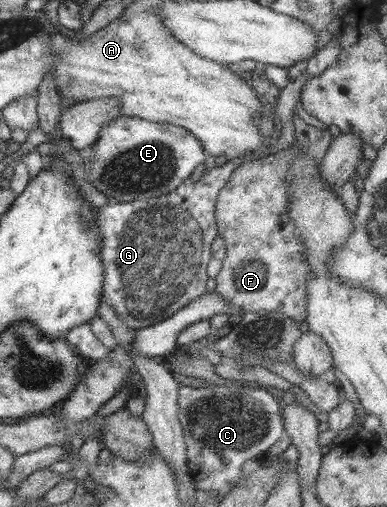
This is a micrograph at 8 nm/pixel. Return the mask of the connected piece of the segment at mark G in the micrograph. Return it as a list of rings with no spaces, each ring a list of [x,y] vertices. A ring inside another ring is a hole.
[[[265,141],[263,144],[265,147],[255,149],[255,152],[250,152],[248,155],[229,159],[221,167],[209,169],[195,183],[187,180],[167,194],[150,198],[142,203],[137,200],[126,203],[109,202],[103,207],[92,209],[101,241],[99,260],[103,272],[102,301],[123,319],[125,327],[136,331],[159,323],[187,305],[188,301],[202,297],[203,293],[206,293],[205,267],[212,259],[211,243],[218,237],[214,217],[218,194],[227,184],[233,169],[240,163],[263,158],[267,154],[271,155],[271,151],[266,149],[270,141]]]

